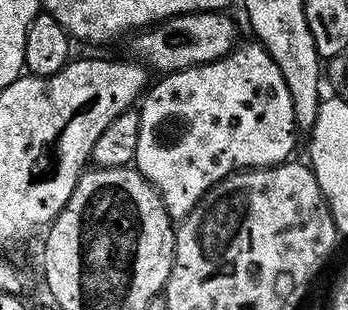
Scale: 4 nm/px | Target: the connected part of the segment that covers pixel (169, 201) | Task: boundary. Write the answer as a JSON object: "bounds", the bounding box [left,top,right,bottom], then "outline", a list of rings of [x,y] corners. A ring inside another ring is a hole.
{"bounds":[133,46,297,222],"outline":[[[239,46],[231,55],[211,64],[164,75],[160,79],[163,81],[146,93],[142,101],[143,109],[138,109],[139,137],[133,164],[163,199],[172,221],[181,222],[214,184],[219,184],[232,172],[248,168],[274,168],[294,157],[291,155],[295,152],[297,125],[289,86],[285,86],[285,78],[271,55],[261,46],[254,47]]]}

